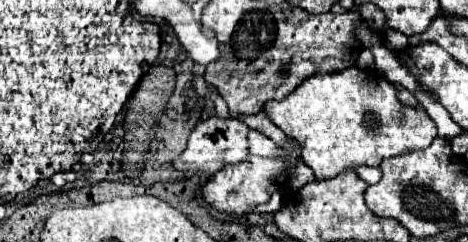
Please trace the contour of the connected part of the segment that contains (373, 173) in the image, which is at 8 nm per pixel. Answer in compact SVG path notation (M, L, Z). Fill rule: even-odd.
M358 167L356 169L356 175L360 177L360 179L364 179L368 185L374 185L374 183L378 183L380 181L380 177L382 177L382 171L380 171L380 167Z

